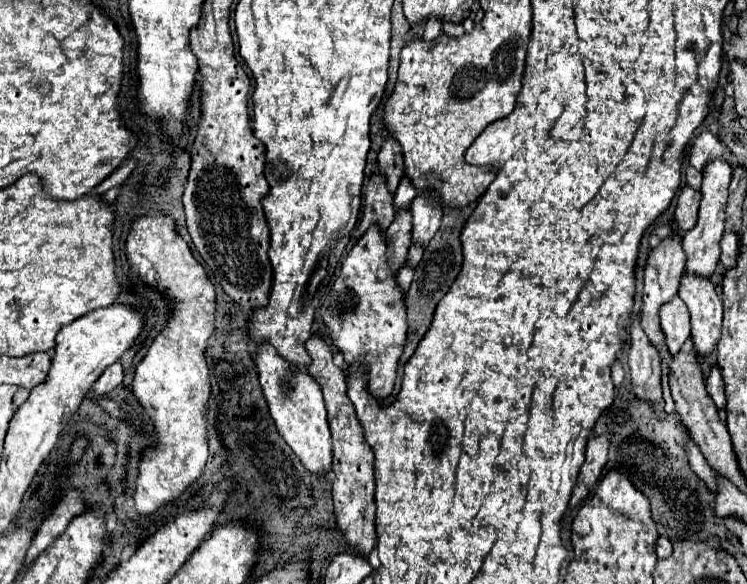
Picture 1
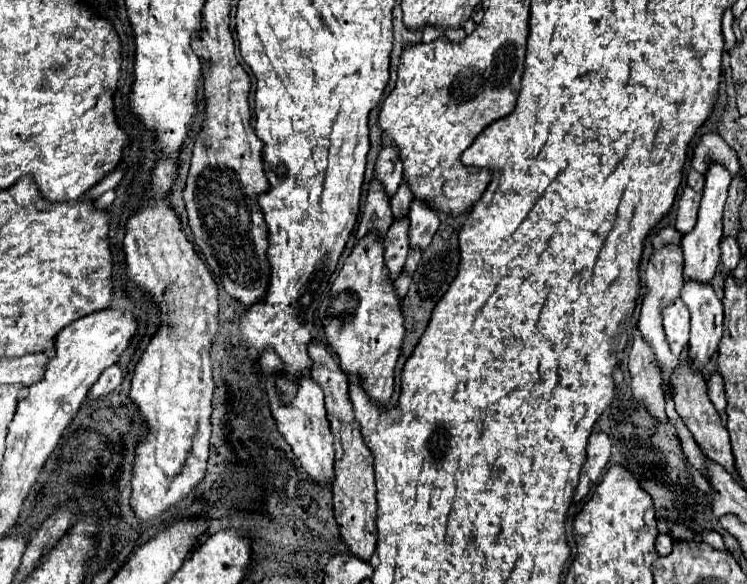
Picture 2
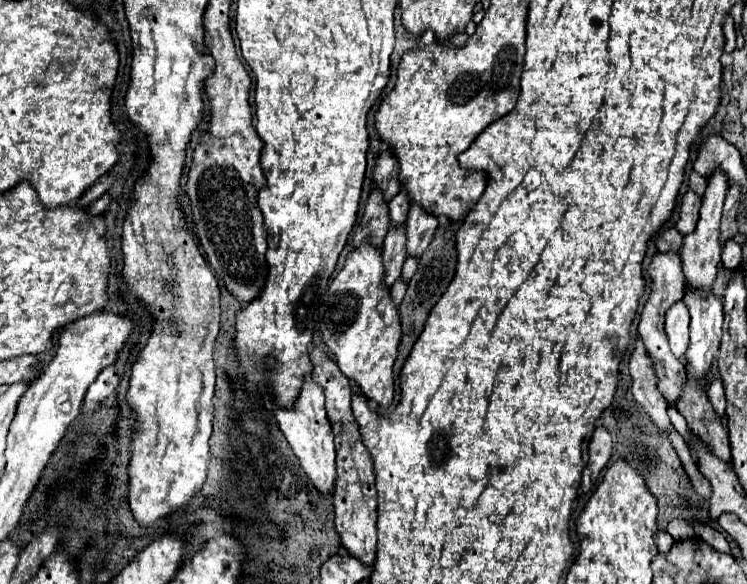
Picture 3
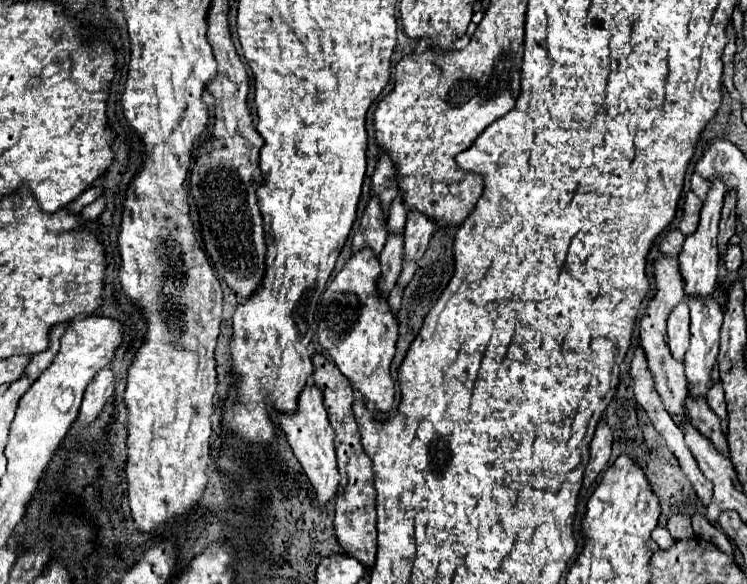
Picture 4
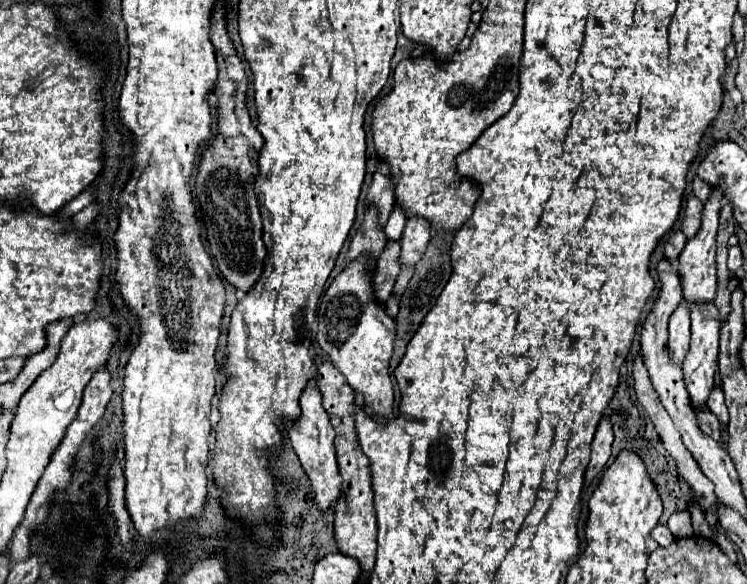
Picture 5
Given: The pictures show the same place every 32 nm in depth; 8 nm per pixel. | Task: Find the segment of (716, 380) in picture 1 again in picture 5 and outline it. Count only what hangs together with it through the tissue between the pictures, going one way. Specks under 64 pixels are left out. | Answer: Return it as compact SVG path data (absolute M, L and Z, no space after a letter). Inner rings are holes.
M714 388L714 392L710 394L708 408L710 408L710 412L720 420L722 426L728 426L730 416L728 416L728 410L726 410L726 404L724 404L724 394L722 394L720 388Z

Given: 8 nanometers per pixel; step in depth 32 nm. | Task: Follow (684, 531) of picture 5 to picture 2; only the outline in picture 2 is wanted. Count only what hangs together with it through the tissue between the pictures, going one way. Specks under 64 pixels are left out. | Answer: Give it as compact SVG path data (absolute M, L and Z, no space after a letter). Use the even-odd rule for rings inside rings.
M673 524L671 527L671 536L678 540L691 540L694 532L683 524Z

